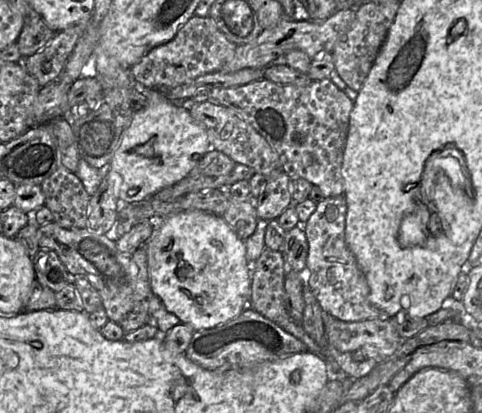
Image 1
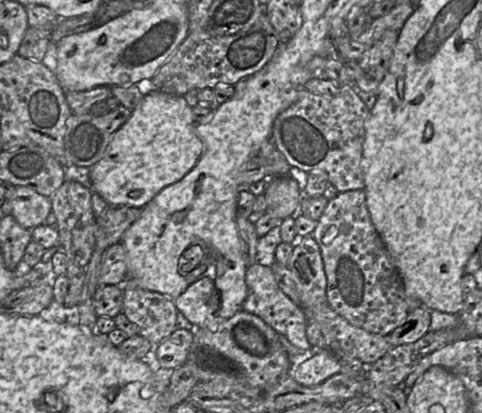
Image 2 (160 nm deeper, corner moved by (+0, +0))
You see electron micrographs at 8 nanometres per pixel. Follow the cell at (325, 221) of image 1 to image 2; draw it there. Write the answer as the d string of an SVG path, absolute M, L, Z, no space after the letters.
M349 190L329 200L312 237L320 248L327 277L327 302L351 325L388 336L412 311L422 306L418 300L406 295L400 276L371 221L364 190Z

